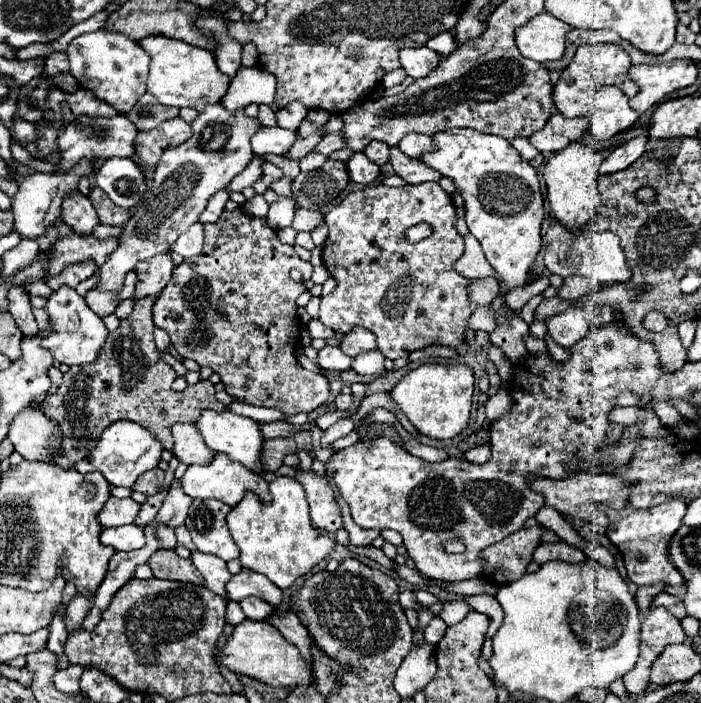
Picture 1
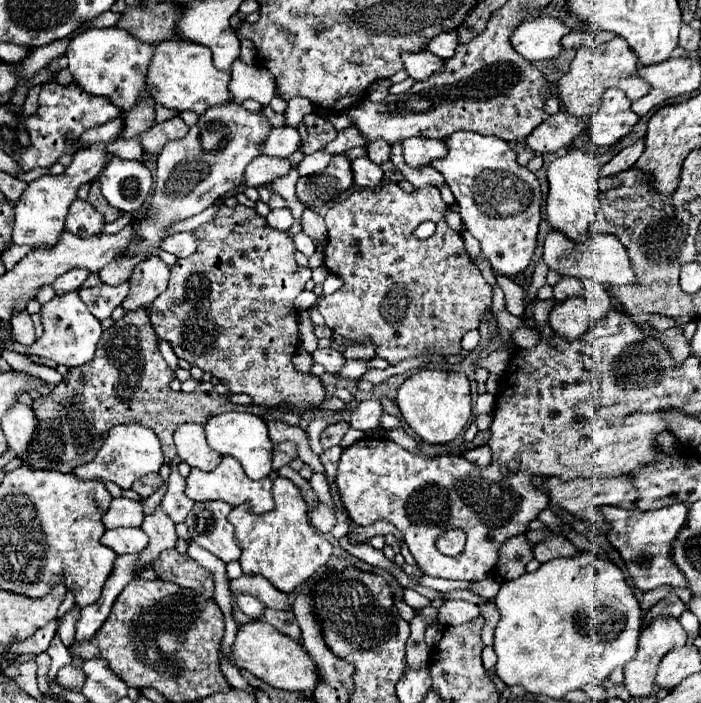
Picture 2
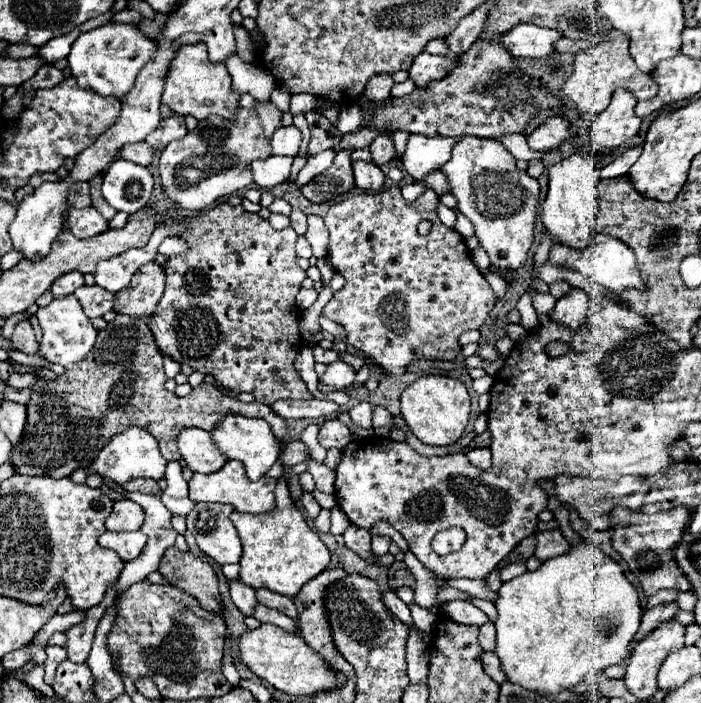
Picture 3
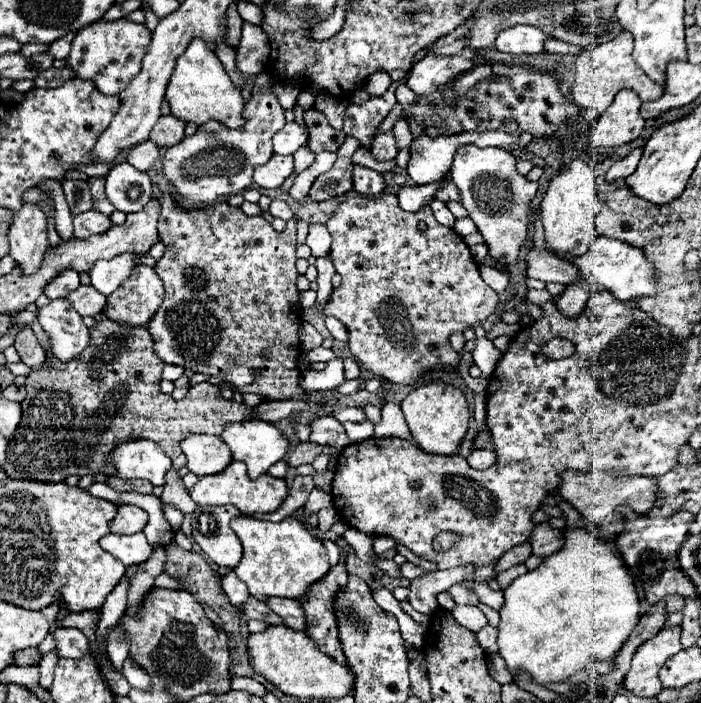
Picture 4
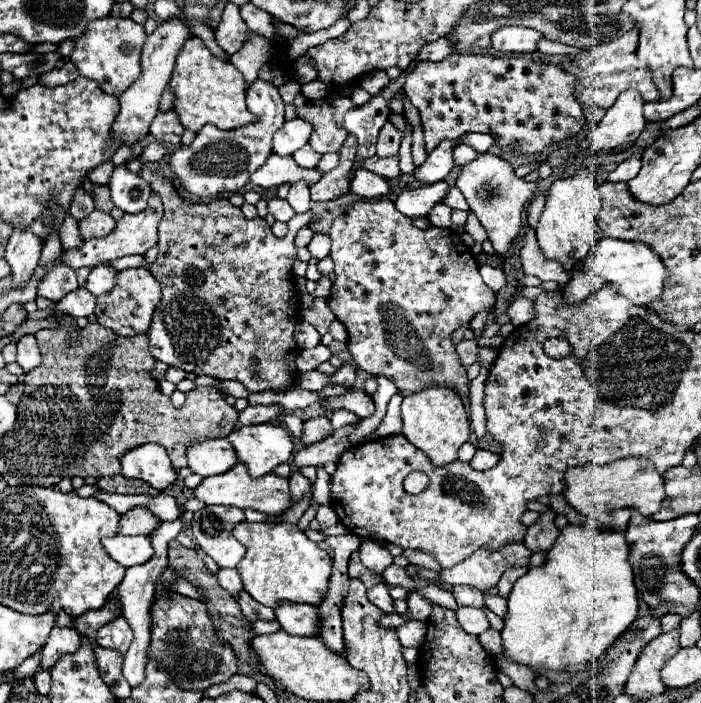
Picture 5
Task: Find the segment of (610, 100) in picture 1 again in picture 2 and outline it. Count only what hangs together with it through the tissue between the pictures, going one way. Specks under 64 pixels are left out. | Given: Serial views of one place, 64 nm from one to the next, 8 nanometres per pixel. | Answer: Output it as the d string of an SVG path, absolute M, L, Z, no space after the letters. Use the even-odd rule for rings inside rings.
M608 88L602 96L600 110L592 118L590 138L598 146L610 146L626 136L638 118L640 116L632 112L626 94L620 88Z

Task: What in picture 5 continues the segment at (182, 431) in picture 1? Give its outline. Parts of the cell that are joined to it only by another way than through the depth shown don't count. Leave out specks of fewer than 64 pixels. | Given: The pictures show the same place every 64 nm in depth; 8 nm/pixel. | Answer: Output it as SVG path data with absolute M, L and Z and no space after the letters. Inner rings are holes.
M208 438L194 442L192 446L188 446L186 456L192 472L200 474L202 478L222 474L238 462L236 452L226 438Z

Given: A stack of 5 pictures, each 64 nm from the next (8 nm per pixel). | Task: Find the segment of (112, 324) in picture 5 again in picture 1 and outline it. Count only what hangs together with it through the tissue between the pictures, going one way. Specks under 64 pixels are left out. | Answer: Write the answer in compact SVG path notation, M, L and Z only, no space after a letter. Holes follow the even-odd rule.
M160 254L160 256L152 256L148 260L142 260L134 270L138 274L138 284L136 284L134 296L144 298L144 296L160 294L164 290L164 286L172 278L174 262L172 262L170 254Z

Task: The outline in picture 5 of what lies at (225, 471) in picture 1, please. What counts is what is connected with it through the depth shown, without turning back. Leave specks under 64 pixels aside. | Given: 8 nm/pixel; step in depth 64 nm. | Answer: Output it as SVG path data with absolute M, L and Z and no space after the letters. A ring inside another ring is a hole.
M238 462L234 464L228 472L204 478L200 486L194 490L194 496L202 500L204 504L226 504L226 506L236 506L236 508L252 508L256 512L264 512L270 516L278 516L290 506L290 490L288 490L288 480L280 478L276 474L266 474L262 478L250 478L246 464Z

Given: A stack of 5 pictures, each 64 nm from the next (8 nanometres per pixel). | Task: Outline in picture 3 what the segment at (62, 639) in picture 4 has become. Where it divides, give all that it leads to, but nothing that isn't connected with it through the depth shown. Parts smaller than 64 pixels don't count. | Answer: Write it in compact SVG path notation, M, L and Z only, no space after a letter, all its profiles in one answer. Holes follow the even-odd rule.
M112 584L112 588L108 588L108 592L104 594L104 600L96 608L90 608L80 624L76 624L68 630L66 652L68 652L68 658L72 662L80 664L88 658L88 652L92 648L92 640L94 640L94 632L96 632L96 626L100 622L100 616L104 616L104 612L110 608L110 604L114 604L116 592L118 592L118 584Z

